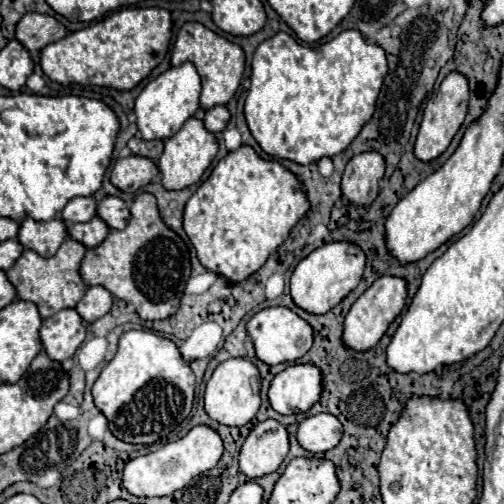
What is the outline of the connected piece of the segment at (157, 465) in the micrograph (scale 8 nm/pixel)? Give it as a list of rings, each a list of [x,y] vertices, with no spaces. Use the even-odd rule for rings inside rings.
[[[198,425],[186,437],[182,437],[174,443],[168,443],[154,453],[148,453],[144,457],[136,457],[136,459],[128,461],[124,467],[122,485],[134,497],[172,495],[174,491],[180,491],[184,485],[188,485],[188,481],[194,479],[196,475],[212,469],[218,463],[222,451],[224,451],[224,447],[222,447],[222,439],[218,437],[218,433],[206,425]]]

